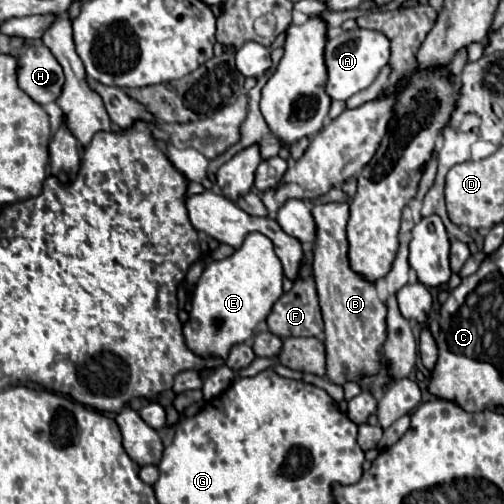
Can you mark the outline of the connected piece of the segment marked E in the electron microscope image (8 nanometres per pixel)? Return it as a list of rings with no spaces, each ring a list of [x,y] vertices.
[[[249,233],[231,257],[209,261],[203,269],[193,293],[189,321],[183,327],[189,349],[201,357],[217,355],[227,359],[233,345],[249,343],[253,339],[257,325],[267,319],[281,293],[283,267],[273,251],[273,243],[261,233]]]

